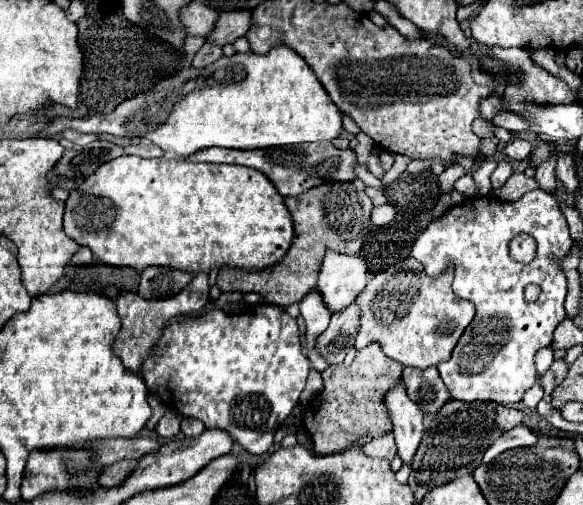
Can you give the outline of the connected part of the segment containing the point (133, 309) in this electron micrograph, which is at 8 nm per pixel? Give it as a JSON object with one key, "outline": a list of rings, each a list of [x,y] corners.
{"outline":[[[207,273],[195,275],[195,279],[181,293],[177,293],[169,299],[149,301],[149,299],[139,297],[137,293],[121,291],[119,297],[115,299],[117,313],[121,317],[121,331],[119,331],[117,339],[113,341],[113,347],[111,347],[113,353],[123,361],[125,367],[139,373],[141,361],[145,361],[145,357],[149,357],[149,349],[153,349],[153,341],[157,341],[157,337],[161,337],[161,329],[165,329],[171,319],[179,319],[179,317],[185,317],[191,313],[201,313],[205,309],[207,301],[209,301]]]}

